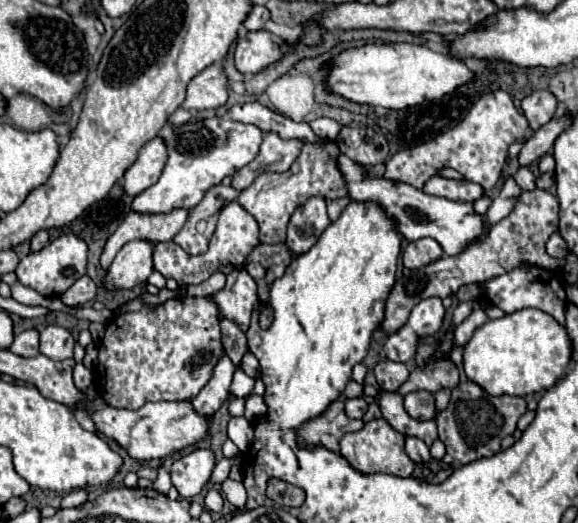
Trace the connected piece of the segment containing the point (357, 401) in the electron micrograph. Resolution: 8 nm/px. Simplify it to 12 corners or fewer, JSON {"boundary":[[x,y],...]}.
{"boundary":[[346,400],[346,414],[362,418],[368,410],[366,400]]}

